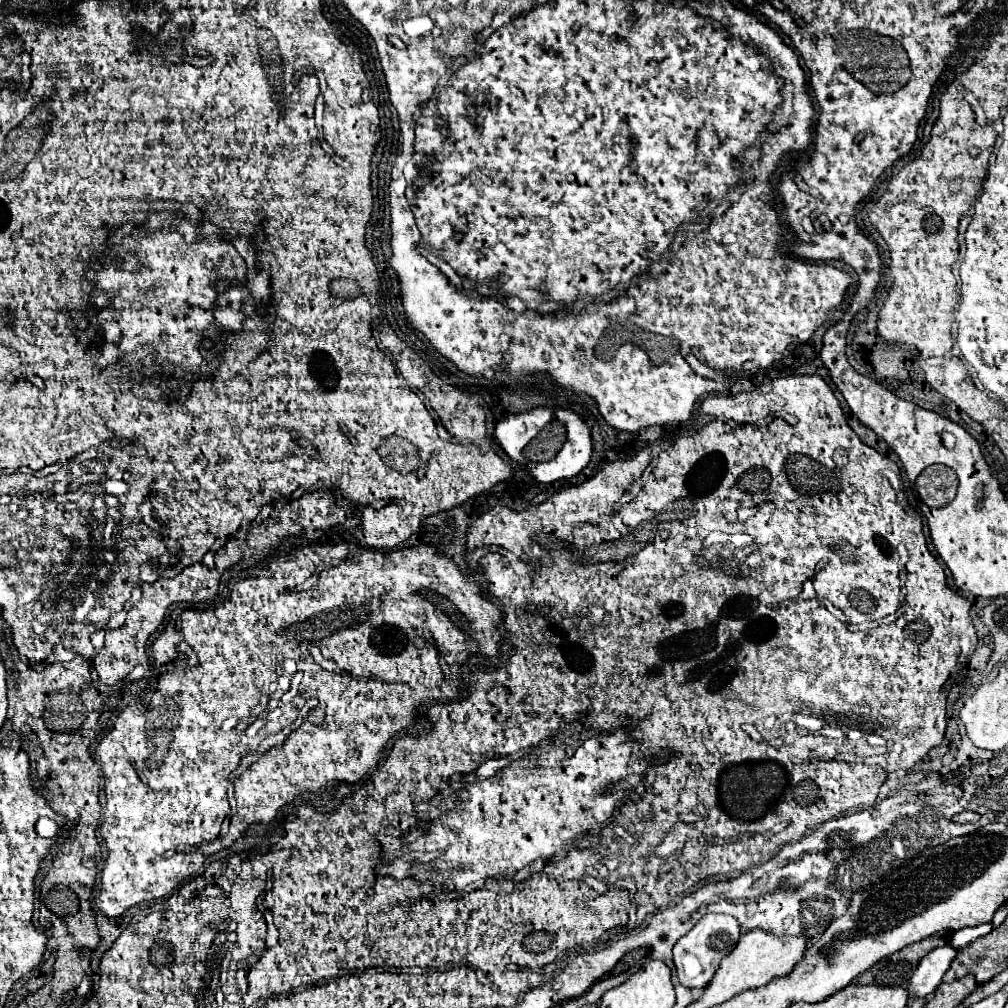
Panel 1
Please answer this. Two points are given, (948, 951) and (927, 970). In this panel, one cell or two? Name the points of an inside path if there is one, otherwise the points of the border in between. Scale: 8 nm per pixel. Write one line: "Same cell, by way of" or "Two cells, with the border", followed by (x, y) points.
Same cell, by way of (939, 964)

